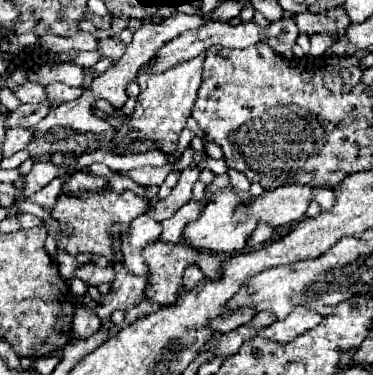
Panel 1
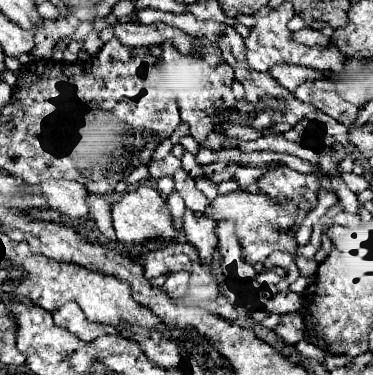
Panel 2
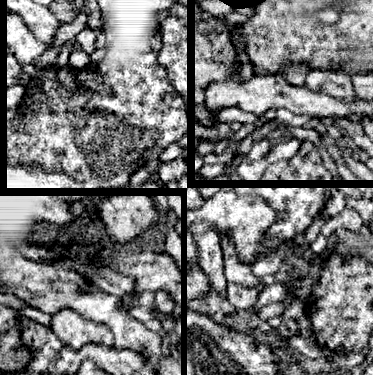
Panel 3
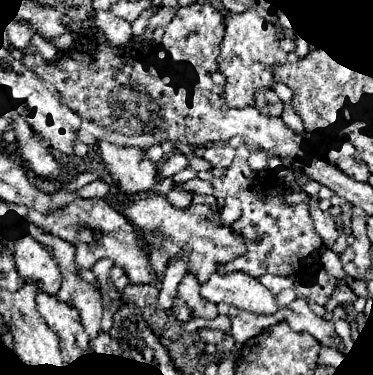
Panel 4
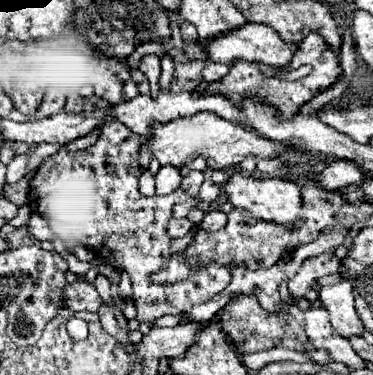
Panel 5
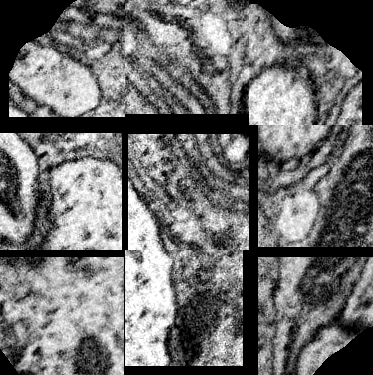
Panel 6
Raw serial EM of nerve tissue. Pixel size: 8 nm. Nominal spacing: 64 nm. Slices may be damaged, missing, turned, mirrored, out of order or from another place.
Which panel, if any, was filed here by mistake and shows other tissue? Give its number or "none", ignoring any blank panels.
6

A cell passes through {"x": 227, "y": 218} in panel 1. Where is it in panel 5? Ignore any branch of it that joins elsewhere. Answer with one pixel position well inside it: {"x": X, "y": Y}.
{"x": 278, "y": 199}

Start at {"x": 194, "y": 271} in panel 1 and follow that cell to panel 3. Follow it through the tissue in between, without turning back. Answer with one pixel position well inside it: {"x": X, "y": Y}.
{"x": 164, "y": 301}

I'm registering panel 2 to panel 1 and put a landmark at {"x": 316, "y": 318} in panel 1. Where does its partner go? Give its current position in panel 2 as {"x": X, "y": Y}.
{"x": 56, "y": 318}

